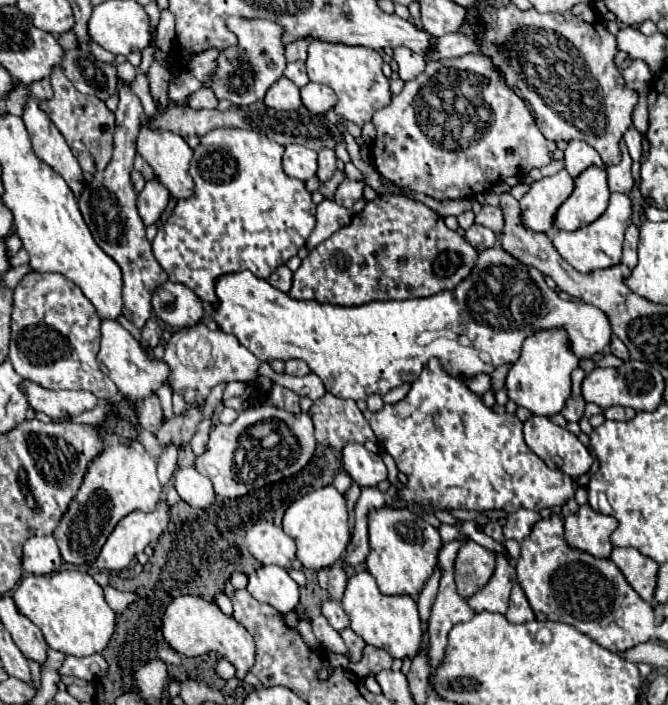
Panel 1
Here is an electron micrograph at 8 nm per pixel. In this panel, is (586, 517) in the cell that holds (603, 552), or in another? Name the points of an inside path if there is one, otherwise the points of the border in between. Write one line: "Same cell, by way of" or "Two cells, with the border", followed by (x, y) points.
Same cell, by way of (588, 536)

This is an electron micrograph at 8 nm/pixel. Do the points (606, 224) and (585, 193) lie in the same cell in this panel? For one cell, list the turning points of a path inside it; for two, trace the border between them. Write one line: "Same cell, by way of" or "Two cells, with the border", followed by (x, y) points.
Two cells, with the border (555, 229), (574, 231), (588, 226), (588, 224), (597, 220), (608, 207), (611, 191)

